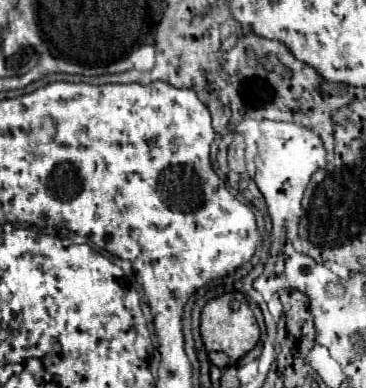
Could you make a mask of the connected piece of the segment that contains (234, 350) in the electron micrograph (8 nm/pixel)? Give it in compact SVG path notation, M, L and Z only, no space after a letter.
M224 293L218 299L212 299L204 309L202 309L202 323L200 323L202 339L206 345L206 351L222 351L228 355L228 359L234 363L242 359L250 349L260 339L260 327L256 323L254 313L248 307L248 301L242 293Z

